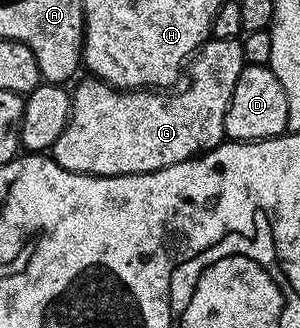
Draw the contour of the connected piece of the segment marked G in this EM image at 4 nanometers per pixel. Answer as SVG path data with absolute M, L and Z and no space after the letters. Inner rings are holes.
M208 39L190 60L191 80L184 91L125 91L111 87L94 77L87 77L84 83L76 82L75 89L70 92L71 115L68 117L68 123L49 150L55 163L66 171L75 171L79 175L140 175L177 165L186 159L194 159L204 151L212 151L224 142L225 113L229 109L237 77L241 77L245 66L241 44L239 39Z

